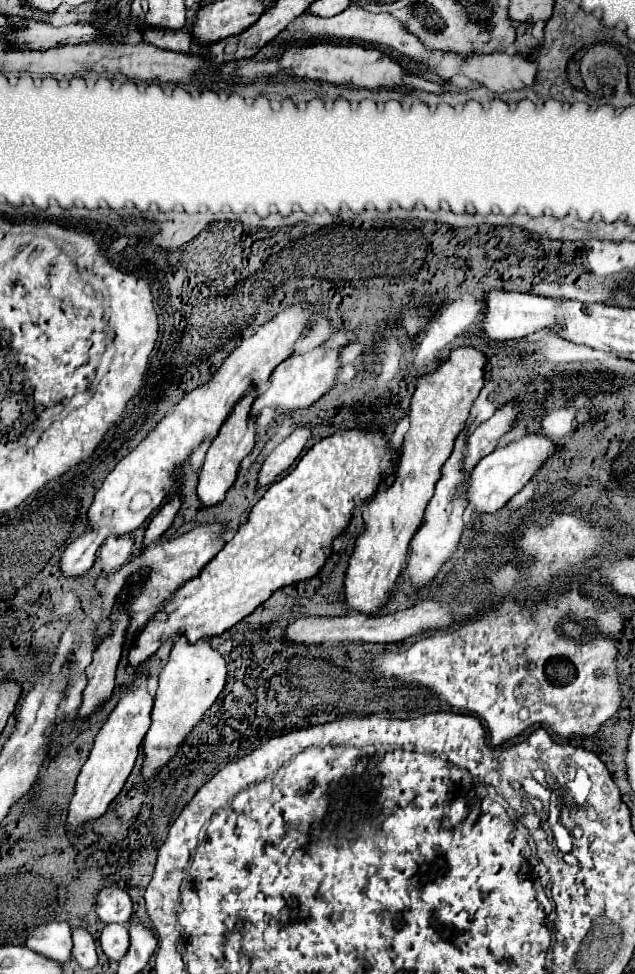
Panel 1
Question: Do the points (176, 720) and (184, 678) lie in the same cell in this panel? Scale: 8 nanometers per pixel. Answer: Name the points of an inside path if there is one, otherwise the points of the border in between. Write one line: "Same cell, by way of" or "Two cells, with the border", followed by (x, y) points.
Same cell, by way of (183, 699)

